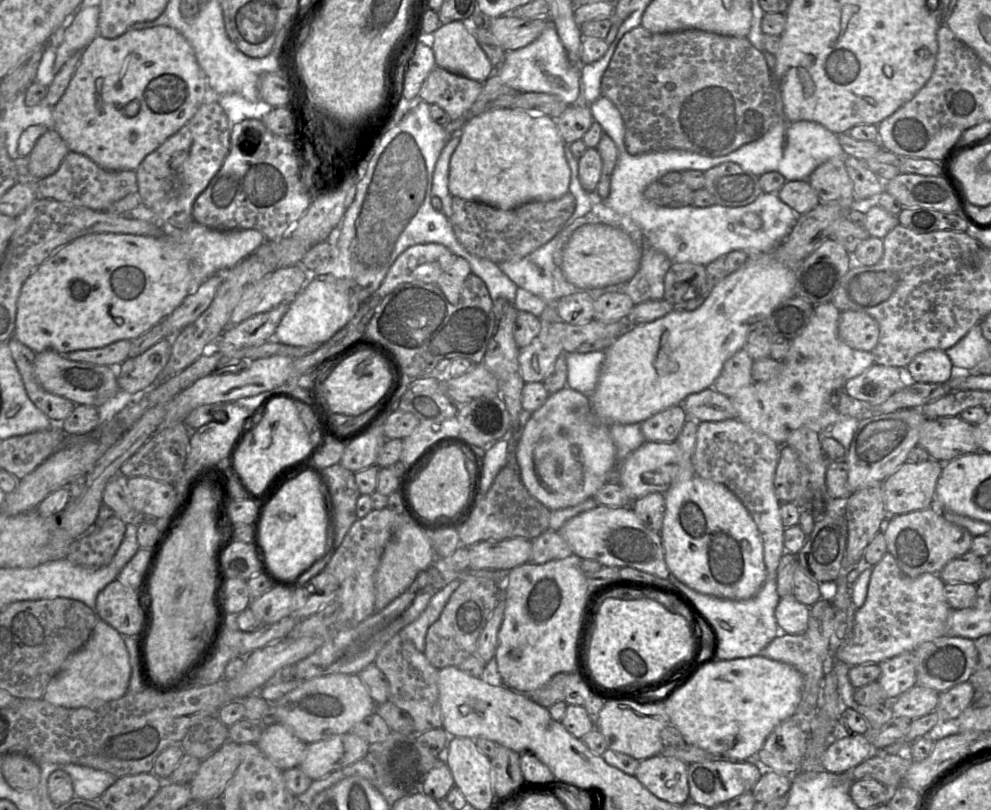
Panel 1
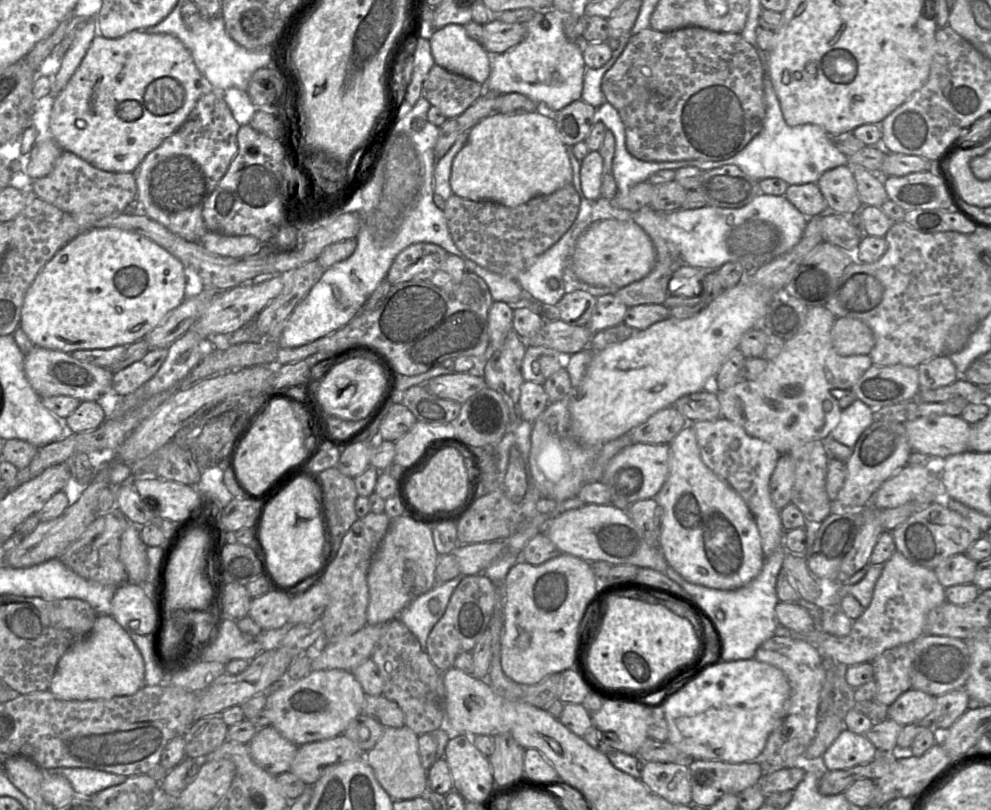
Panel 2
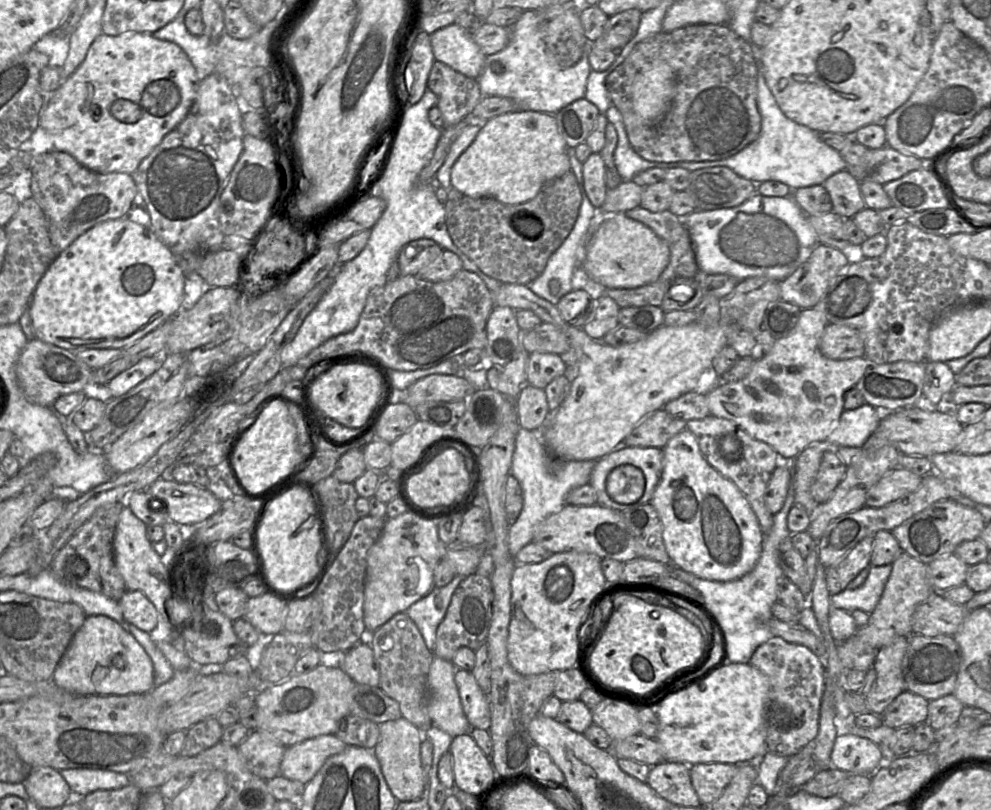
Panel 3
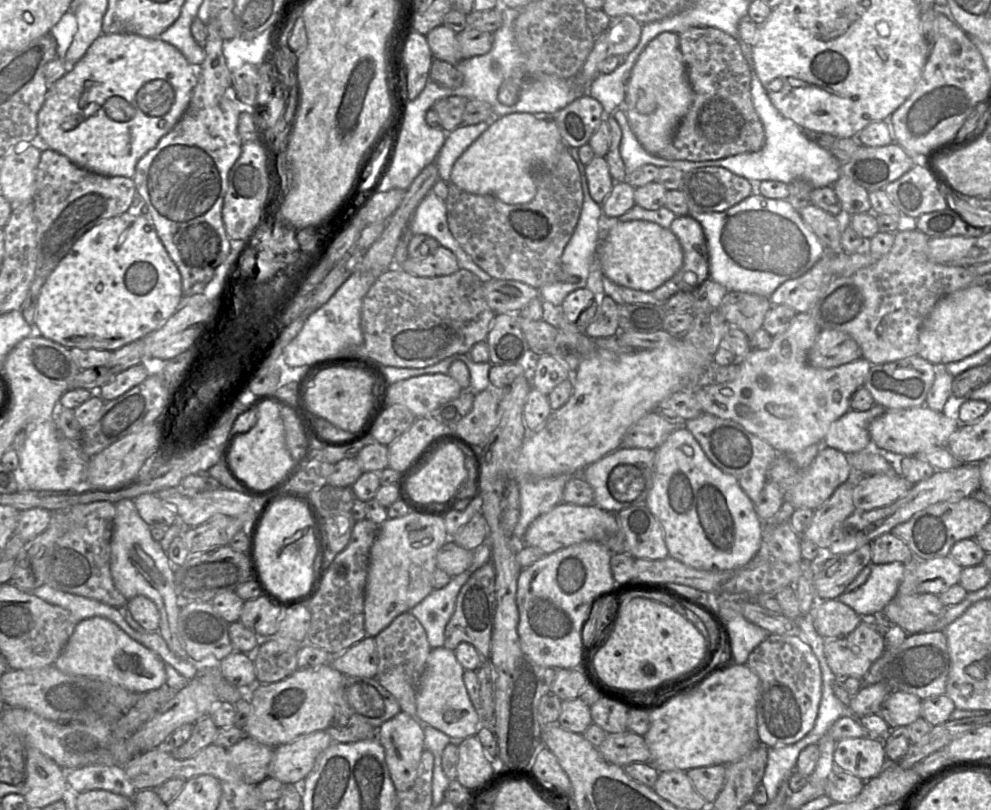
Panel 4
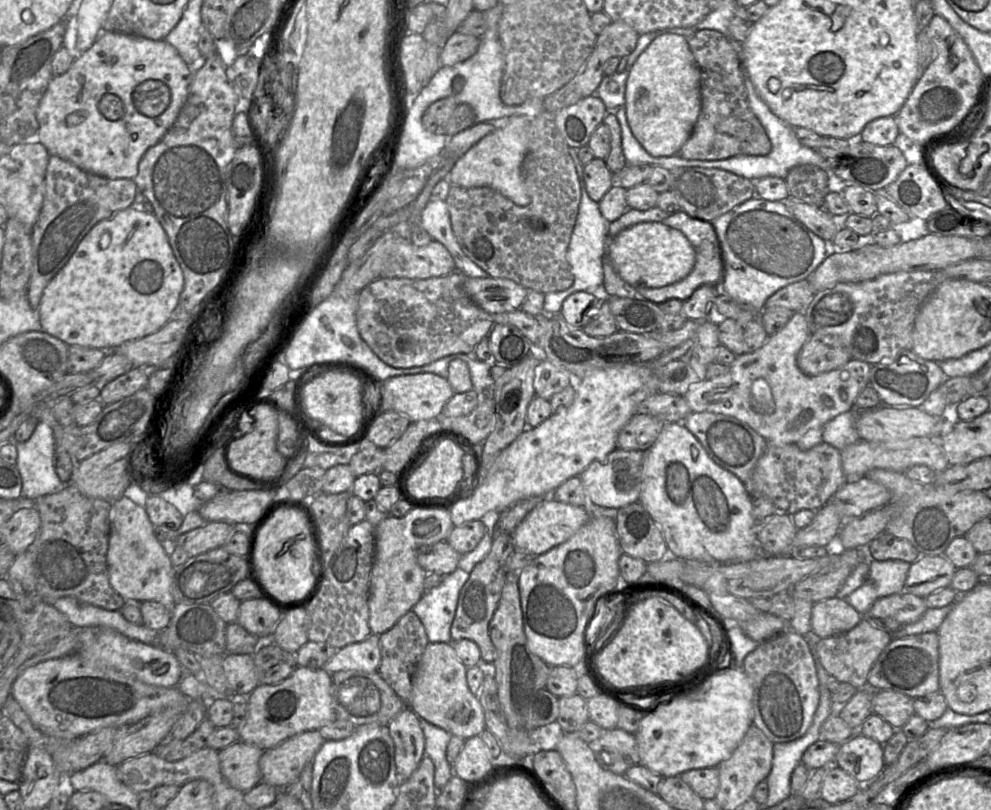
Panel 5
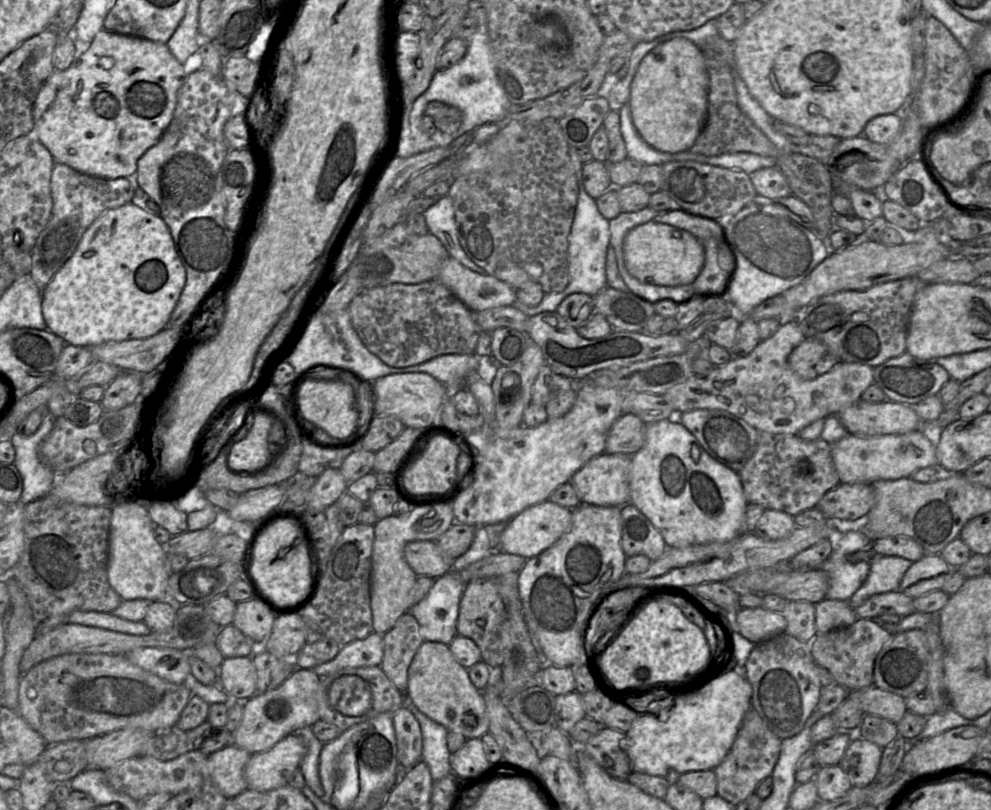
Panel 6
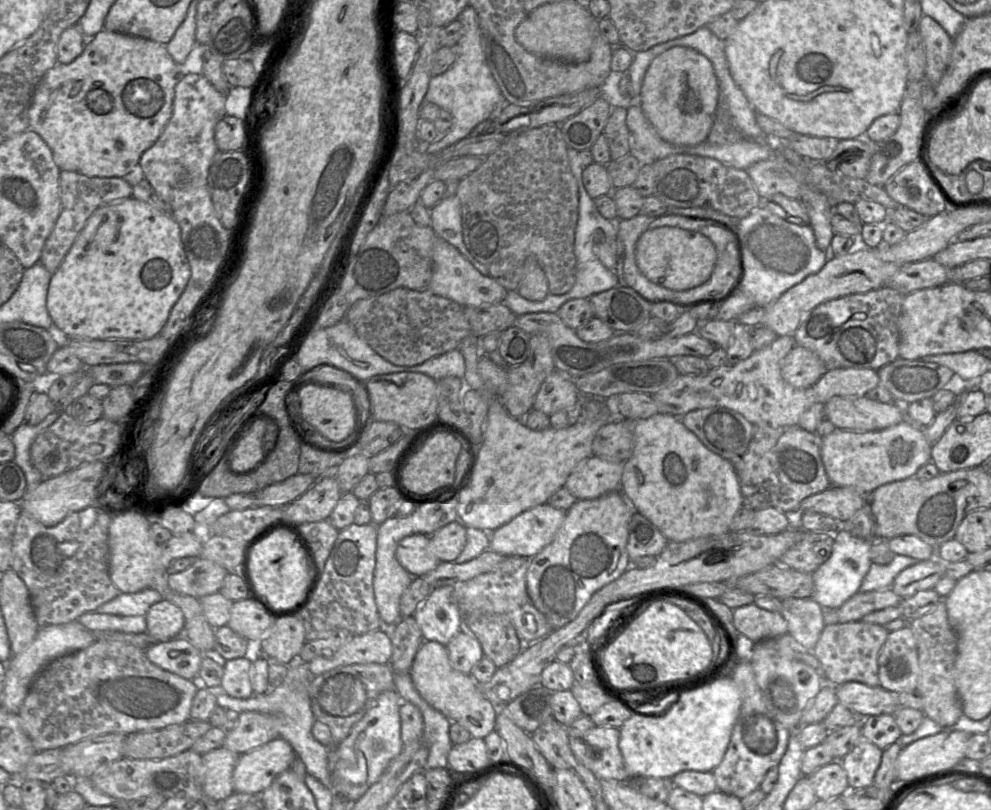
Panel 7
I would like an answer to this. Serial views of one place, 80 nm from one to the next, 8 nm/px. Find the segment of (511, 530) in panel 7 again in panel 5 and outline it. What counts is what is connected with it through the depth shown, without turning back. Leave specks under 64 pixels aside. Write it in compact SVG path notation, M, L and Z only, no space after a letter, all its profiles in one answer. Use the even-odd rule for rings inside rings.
M552 497L543 498L515 528L512 540L516 550L540 556L570 539L590 518L589 511L584 507L566 504Z

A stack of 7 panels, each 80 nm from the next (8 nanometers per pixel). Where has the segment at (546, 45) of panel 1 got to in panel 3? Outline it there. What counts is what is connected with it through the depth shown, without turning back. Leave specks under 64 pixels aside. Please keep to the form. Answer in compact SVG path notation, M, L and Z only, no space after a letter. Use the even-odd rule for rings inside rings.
M523 10L511 28L509 44L500 52L486 56L484 70L478 79L483 97L512 99L517 111L536 111L556 115L561 109L585 96L591 67L590 46L572 67L560 66L549 53L542 37L543 10Z

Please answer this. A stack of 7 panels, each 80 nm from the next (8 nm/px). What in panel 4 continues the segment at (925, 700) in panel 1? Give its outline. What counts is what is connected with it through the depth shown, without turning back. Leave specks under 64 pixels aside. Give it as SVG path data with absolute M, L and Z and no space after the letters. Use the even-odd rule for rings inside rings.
M892 691L881 704L878 714L890 729L906 727L921 717L921 702L915 695Z

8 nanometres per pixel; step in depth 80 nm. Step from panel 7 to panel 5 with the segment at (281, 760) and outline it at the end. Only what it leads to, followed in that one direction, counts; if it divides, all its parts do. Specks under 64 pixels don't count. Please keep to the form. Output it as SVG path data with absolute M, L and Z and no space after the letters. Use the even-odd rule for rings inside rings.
M310 730L264 751L259 760L261 781L283 789L299 780L301 772L312 763L324 742L319 730Z

